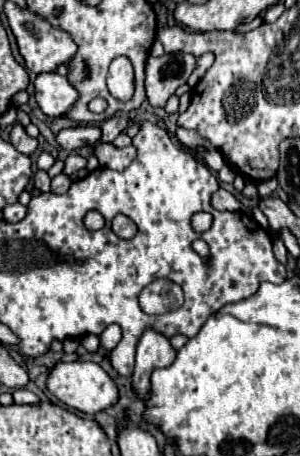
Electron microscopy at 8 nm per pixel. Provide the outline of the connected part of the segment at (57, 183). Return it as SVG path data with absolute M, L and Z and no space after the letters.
M59 173L57 177L51 179L51 191L53 193L65 193L71 187L71 179L65 173Z

